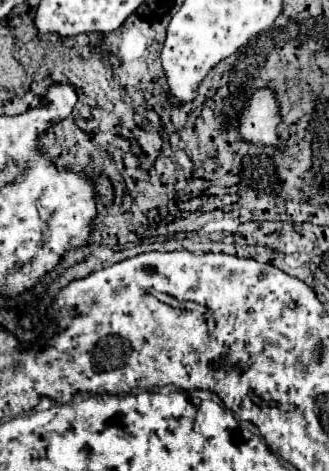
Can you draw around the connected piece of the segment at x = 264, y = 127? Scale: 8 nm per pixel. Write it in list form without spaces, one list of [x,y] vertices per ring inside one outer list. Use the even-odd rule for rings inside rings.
[[[268,88],[256,90],[250,100],[250,124],[240,126],[240,136],[254,144],[262,142],[268,146],[282,148],[282,142],[276,134],[278,122],[280,122],[280,112],[276,94]]]

